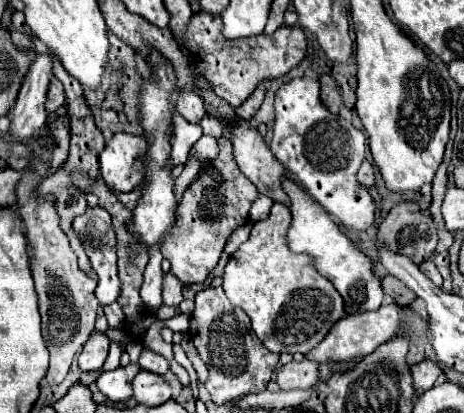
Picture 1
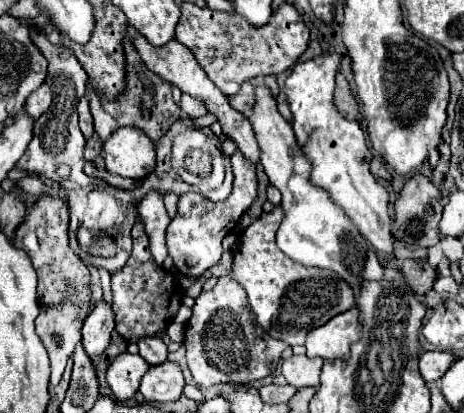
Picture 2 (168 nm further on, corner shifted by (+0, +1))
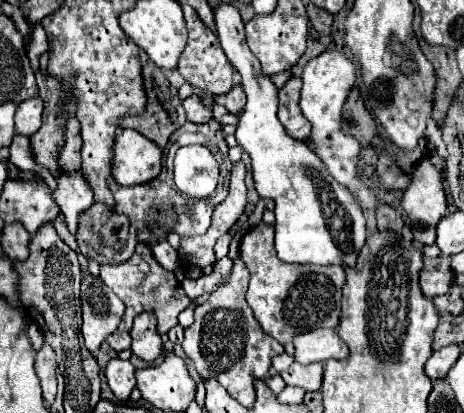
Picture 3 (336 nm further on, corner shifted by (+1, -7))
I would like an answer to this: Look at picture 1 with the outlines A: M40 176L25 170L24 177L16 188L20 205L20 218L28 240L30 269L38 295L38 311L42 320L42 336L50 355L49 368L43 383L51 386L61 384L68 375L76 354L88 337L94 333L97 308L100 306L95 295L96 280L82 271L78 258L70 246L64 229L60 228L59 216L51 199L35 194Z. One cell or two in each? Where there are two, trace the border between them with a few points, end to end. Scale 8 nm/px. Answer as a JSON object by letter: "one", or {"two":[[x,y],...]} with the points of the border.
{"A":"one"}

